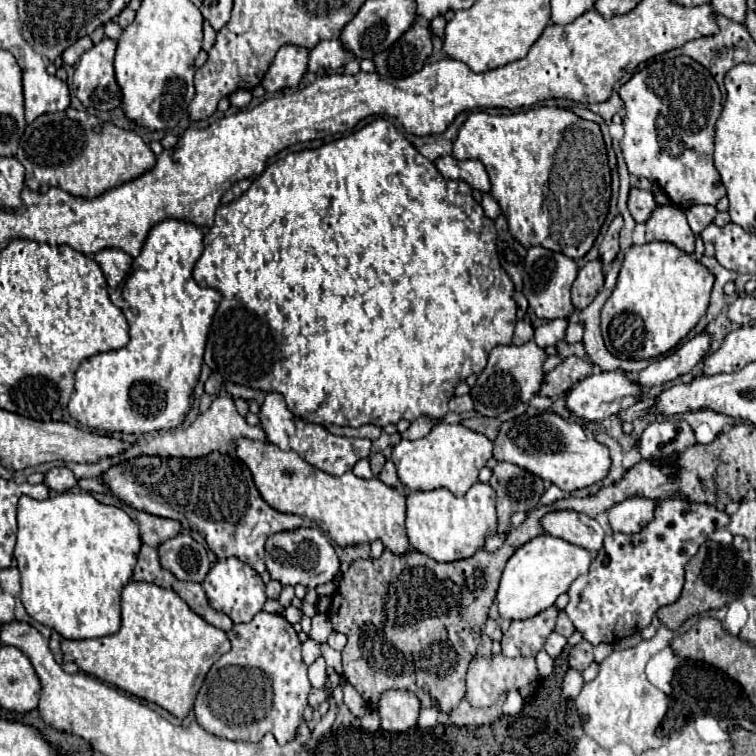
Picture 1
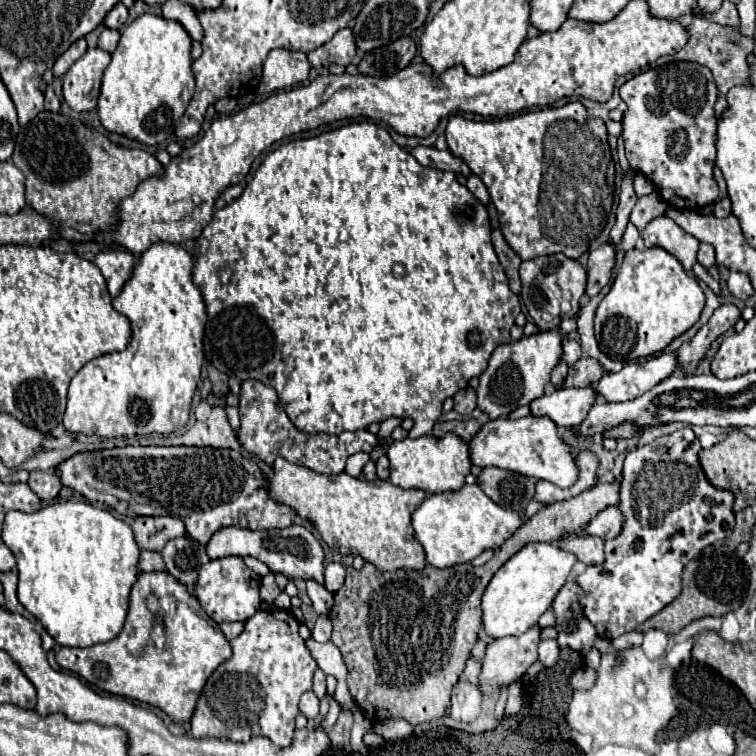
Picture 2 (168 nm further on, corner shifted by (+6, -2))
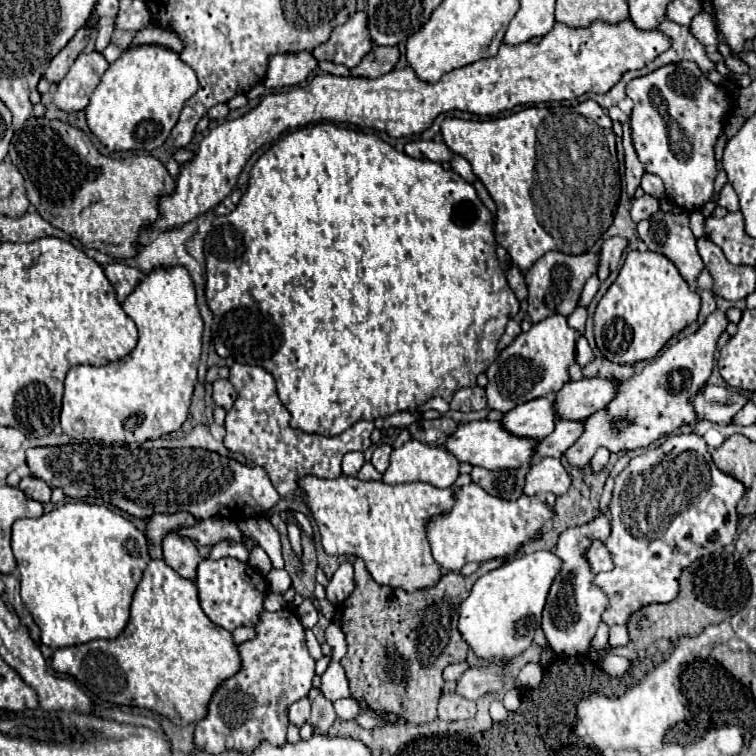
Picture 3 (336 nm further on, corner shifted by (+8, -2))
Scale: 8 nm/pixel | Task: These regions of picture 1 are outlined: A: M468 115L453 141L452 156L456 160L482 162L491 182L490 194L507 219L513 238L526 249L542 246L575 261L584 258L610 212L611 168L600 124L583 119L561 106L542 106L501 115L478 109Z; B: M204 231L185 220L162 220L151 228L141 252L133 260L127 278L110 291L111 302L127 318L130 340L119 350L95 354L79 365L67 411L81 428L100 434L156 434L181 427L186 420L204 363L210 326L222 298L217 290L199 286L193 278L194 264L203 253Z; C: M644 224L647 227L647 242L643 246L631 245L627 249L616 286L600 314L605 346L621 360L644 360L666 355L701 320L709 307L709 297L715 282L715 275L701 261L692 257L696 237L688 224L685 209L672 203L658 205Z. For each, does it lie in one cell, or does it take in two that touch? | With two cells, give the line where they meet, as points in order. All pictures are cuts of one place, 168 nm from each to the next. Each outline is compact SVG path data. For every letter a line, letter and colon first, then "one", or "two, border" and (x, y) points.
A: one
B: one
C: two, border (647, 242), (654, 240), (668, 241), (691, 255)

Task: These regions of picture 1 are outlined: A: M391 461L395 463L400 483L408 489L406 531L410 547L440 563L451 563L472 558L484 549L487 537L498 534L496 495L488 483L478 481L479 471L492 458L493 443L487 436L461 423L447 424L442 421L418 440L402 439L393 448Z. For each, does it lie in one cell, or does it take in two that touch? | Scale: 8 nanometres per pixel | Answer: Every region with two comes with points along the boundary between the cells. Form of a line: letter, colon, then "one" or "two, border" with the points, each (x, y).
A: two, border (477, 480), (463, 495), (459, 496), (453, 494), (446, 487), (408, 491)

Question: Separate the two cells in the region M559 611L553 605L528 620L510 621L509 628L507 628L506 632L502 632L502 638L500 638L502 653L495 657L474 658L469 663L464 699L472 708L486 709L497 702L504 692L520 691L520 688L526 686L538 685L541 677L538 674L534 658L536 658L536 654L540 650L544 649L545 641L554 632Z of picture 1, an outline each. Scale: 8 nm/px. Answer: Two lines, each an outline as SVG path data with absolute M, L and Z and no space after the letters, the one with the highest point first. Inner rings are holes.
M553 605L528 620L510 621L509 628L502 632L500 638L503 656L536 658L536 654L544 649L549 635L554 632L559 611Z
M502 653L493 657L474 658L469 663L466 674L466 694L464 699L472 708L488 708L497 702L502 694L512 690L520 691L529 685L538 685L541 677L538 674L534 658L518 657L507 658Z

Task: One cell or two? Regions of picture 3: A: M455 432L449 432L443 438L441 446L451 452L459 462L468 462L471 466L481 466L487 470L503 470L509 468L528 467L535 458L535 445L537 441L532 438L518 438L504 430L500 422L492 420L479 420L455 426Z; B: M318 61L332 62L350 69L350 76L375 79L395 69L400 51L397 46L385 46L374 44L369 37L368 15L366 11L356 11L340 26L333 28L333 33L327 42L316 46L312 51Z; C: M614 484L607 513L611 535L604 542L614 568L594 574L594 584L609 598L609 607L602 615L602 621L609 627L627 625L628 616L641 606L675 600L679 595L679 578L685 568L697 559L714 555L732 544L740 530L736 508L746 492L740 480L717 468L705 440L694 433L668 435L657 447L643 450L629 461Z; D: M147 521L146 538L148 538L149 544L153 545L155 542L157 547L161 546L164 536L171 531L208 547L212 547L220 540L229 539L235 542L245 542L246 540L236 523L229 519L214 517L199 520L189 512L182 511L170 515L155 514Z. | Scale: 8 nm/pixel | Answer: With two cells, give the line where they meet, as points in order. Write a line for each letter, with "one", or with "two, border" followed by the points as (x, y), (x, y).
A: one
B: two, border (376, 45), (362, 58), (350, 69)
C: one
D: two, border (200, 521), (193, 525), (184, 525), (173, 530)

